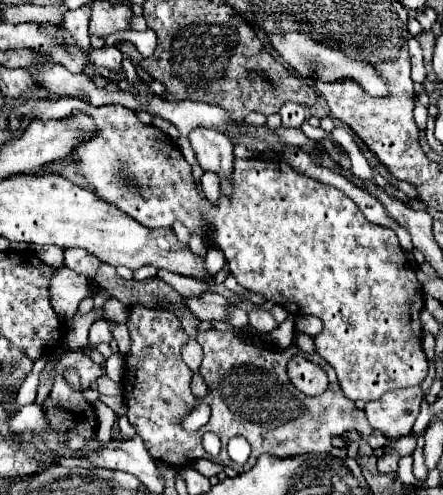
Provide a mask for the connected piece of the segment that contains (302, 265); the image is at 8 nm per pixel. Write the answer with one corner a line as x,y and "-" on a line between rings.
75,97
27,99
27,115
33,115
37,121
71,119
77,109
85,111
97,125
97,133
83,139
73,151
77,173
87,179
91,191
149,229
171,229
175,221
181,221
191,235
209,237
211,243
221,247
241,287
263,295
271,303
283,305
293,315
319,317
323,331
313,339
315,351
335,367
345,397
373,401
383,391
423,383
427,377
427,357
421,347
423,329
419,323
423,289
393,229
367,221
357,203
343,195
343,191
297,173
283,159
235,159
231,175
233,195
227,197
221,193
219,201
211,203
195,183
191,165
183,153
161,129
141,123
135,111
123,105
93,107

